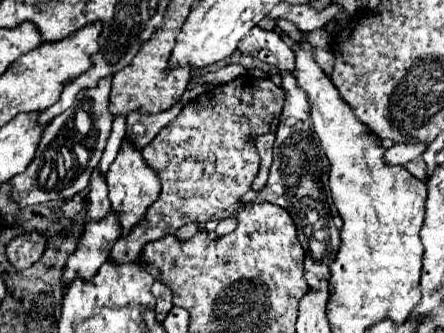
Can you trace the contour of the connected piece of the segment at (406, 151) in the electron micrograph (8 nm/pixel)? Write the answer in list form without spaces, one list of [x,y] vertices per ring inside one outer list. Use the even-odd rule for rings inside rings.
[[[395,144],[385,152],[387,164],[407,164],[413,158],[423,156],[427,150],[427,144]]]

